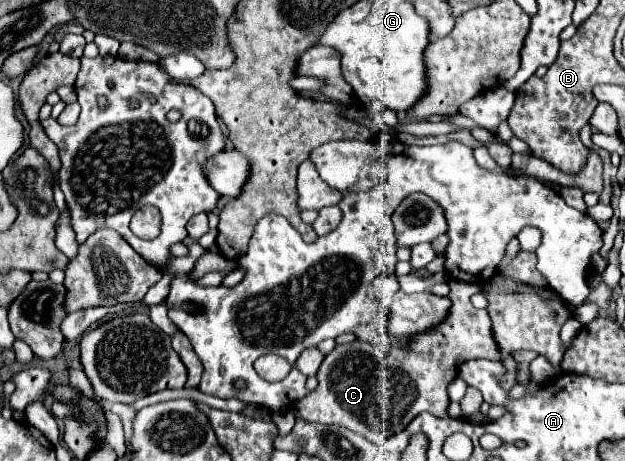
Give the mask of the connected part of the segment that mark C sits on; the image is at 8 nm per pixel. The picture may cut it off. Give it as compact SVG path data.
M450 281L450 299L452 307L442 325L438 325L434 331L428 331L426 335L418 335L418 339L404 339L408 343L408 349L382 349L382 347L370 347L368 343L354 341L348 345L336 345L336 349L324 357L320 369L318 369L318 387L304 399L290 405L292 413L302 419L310 419L316 423L334 423L342 425L368 441L382 441L388 439L400 431L404 431L418 413L430 411L438 417L448 417L448 393L446 387L454 379L458 365L470 359L490 359L502 363L502 353L498 343L494 341L492 333L492 319L486 309L476 309L470 303L472 293L478 293L480 287L466 281Z

